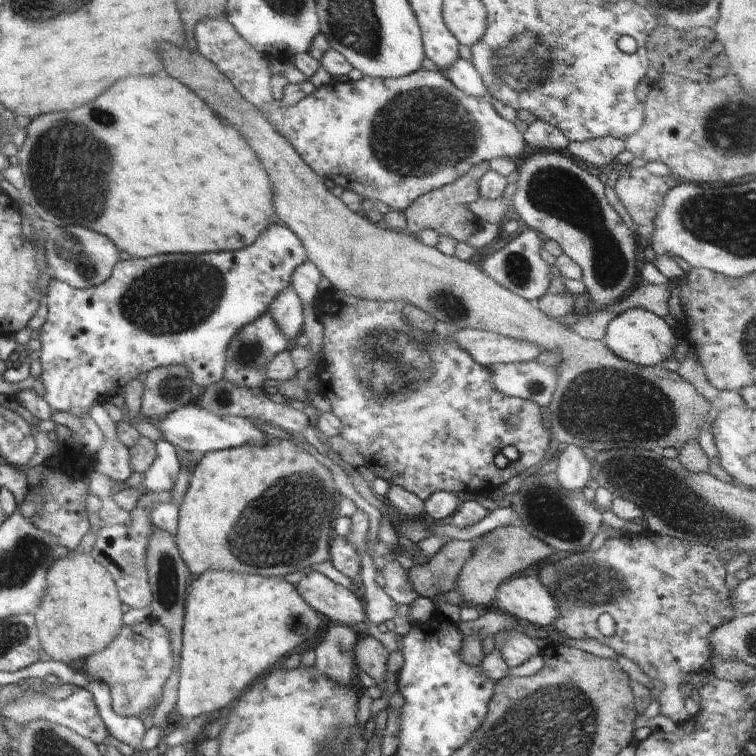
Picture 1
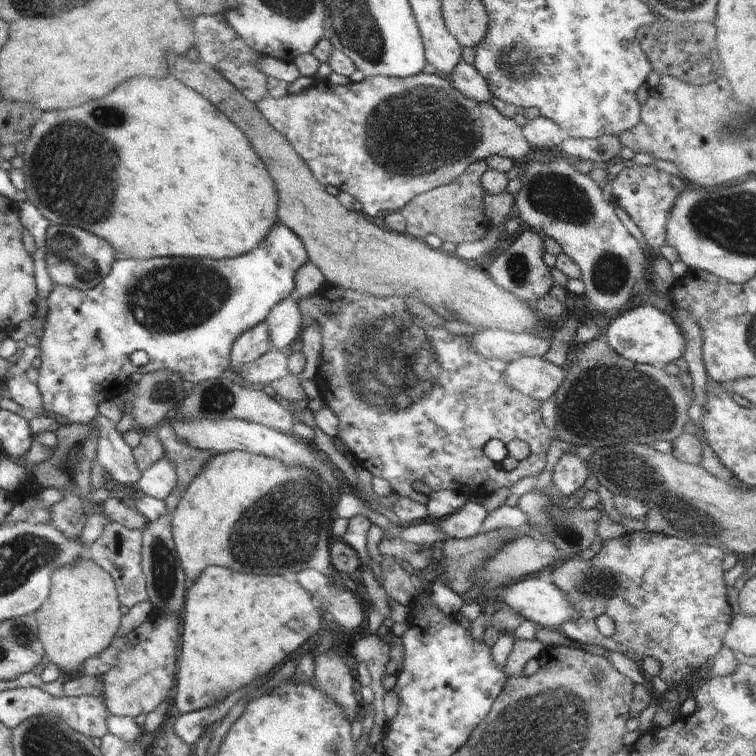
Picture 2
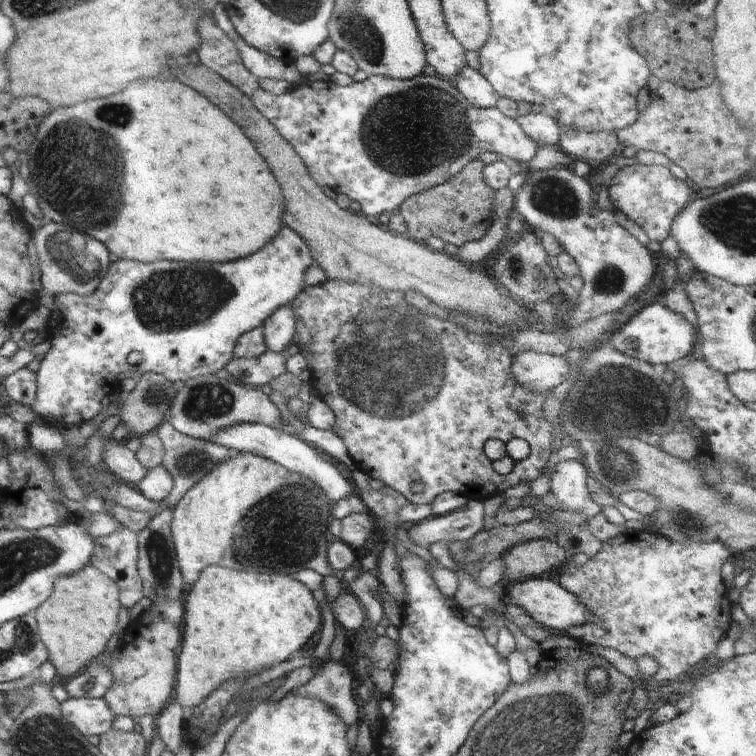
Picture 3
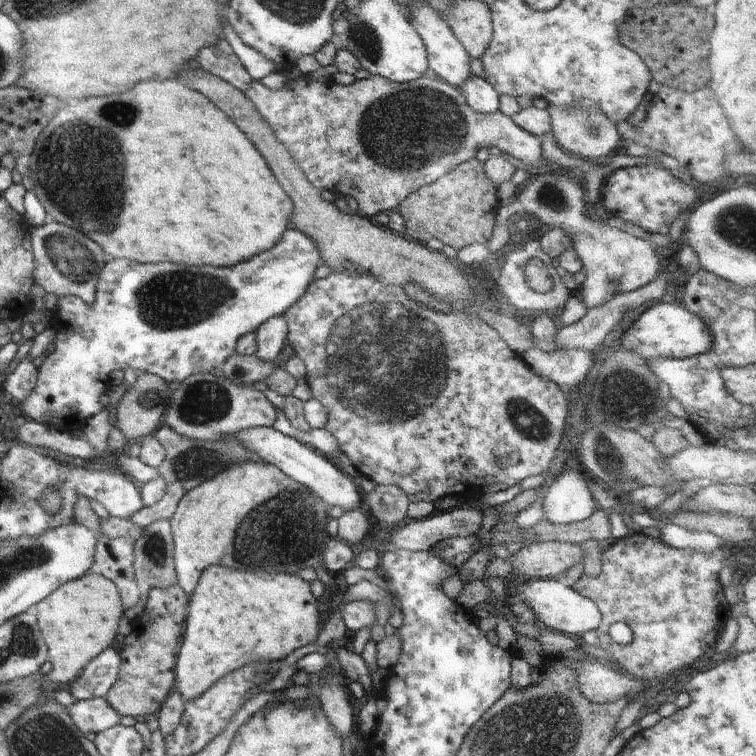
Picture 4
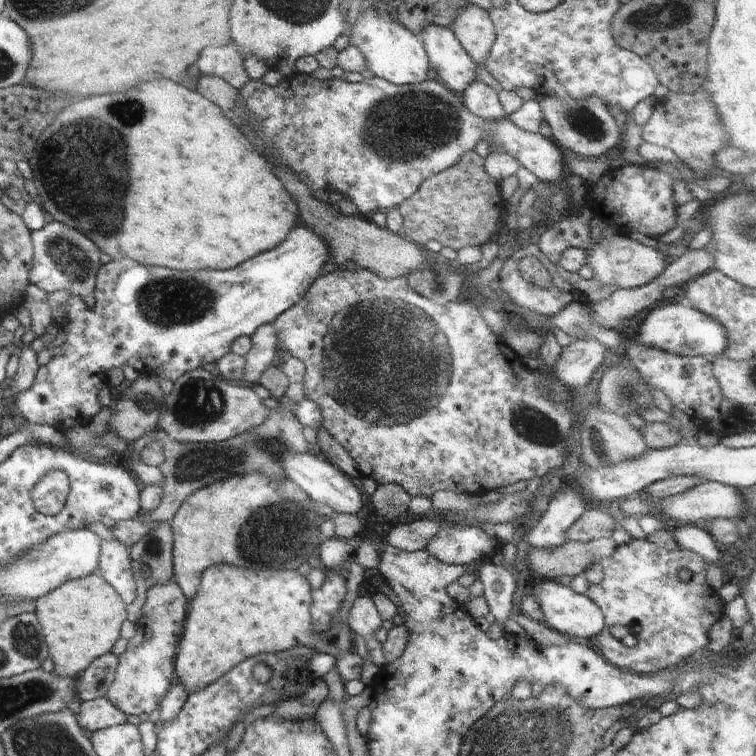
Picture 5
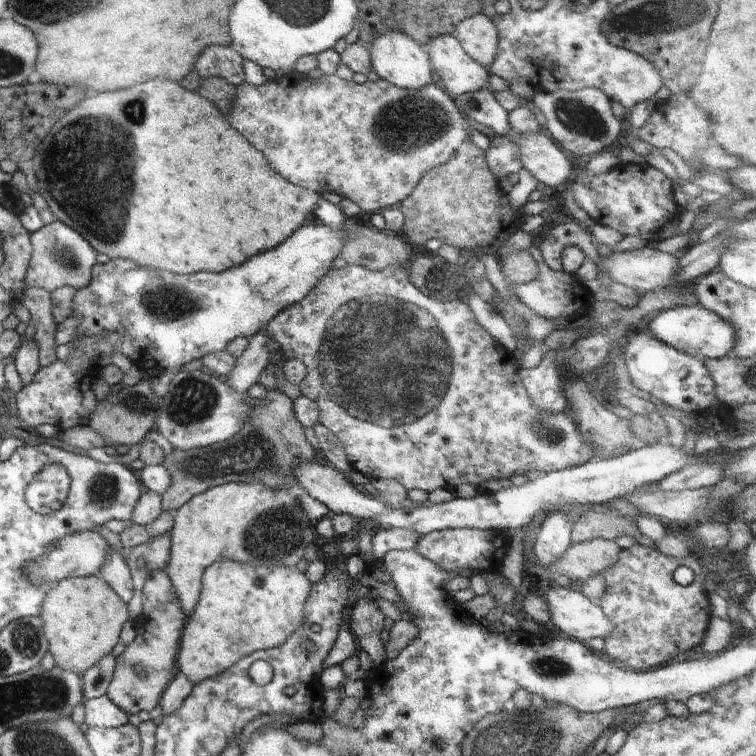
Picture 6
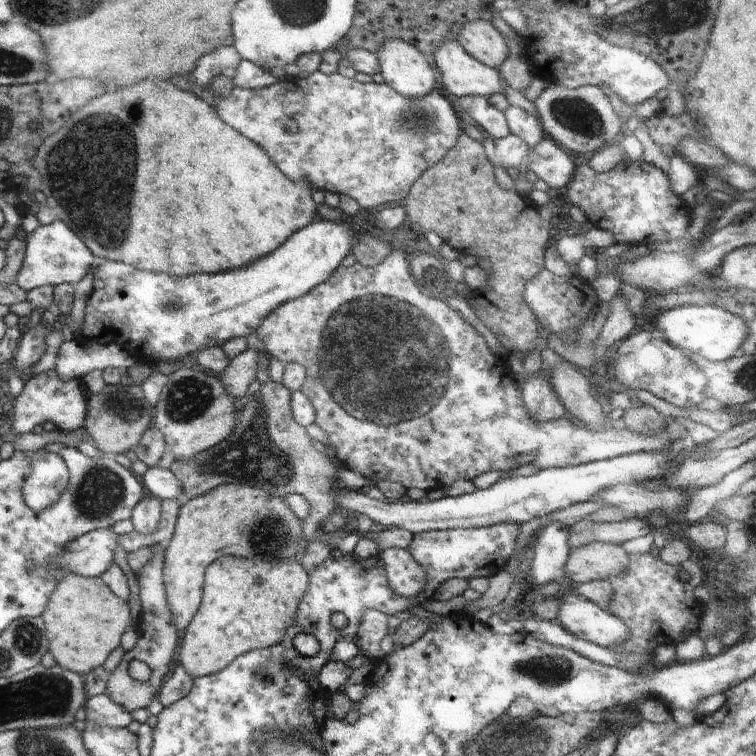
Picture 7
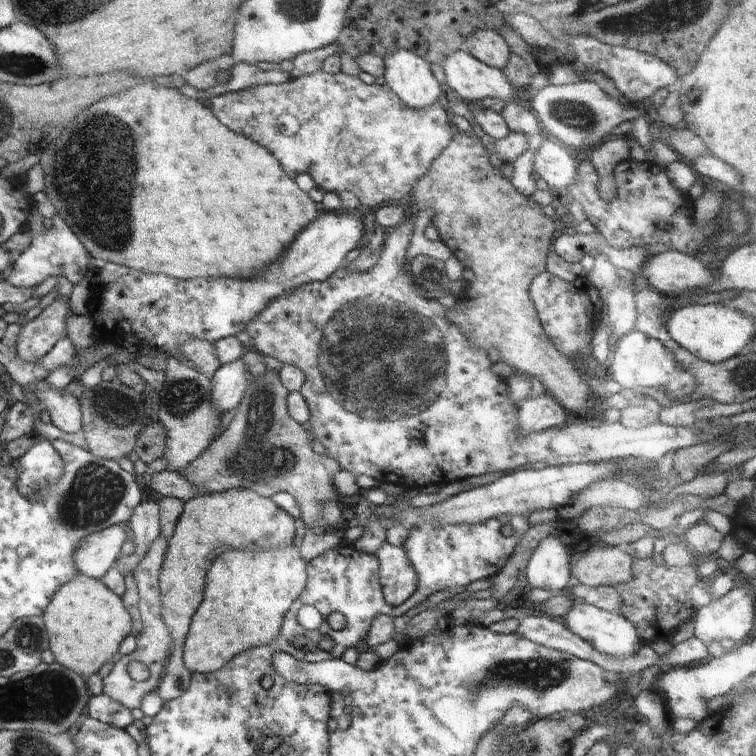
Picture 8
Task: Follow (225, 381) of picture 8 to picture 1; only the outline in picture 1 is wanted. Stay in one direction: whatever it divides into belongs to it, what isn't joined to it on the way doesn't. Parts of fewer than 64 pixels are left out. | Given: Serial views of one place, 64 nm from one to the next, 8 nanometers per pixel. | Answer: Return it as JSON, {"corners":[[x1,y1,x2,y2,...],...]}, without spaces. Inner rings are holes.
{"corners":[[291,286,280,292,268,312,272,321,277,325,279,334,282,334,286,341,291,342,302,333,304,328,303,305]]}

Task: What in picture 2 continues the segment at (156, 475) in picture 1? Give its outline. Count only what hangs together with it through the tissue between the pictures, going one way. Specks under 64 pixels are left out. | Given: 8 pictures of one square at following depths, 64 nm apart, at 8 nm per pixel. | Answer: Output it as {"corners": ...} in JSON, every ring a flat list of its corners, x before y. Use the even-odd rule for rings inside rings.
{"corners":[[164,456,151,468,141,472,135,485,138,492,145,496,164,501,177,486,177,475,171,461]]}

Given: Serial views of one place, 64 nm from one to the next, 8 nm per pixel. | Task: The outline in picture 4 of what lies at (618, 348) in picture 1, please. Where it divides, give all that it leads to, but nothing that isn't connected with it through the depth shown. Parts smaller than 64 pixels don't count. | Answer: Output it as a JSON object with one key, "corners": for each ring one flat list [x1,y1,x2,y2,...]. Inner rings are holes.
{"corners":[[662,300,640,312,634,326,624,334,624,346,632,348,632,352,638,352,646,360,683,359,708,354,712,348,712,334,696,314,677,303,668,304]]}

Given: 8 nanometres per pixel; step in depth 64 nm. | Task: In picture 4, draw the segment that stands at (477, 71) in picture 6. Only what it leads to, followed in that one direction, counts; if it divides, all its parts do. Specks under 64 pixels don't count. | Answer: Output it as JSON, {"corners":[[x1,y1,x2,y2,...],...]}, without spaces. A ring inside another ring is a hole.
{"corners":[[418,2,418,4,412,6,411,21,412,26,414,26,427,48,427,61,430,70,436,72,437,78,459,88,460,84,470,76,471,56,454,36,450,27,446,24,445,18,440,18,438,12,432,10,426,2]]}

